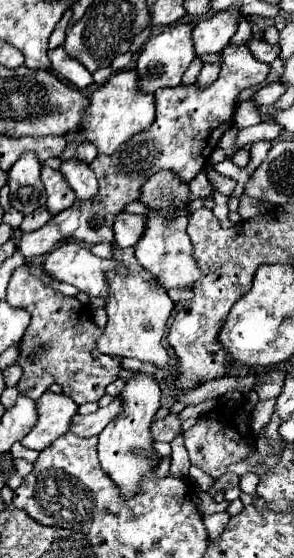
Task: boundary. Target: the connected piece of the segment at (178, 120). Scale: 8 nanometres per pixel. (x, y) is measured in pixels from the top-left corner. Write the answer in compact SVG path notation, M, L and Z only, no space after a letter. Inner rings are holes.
M245 44L227 46L223 56L223 68L219 78L207 90L199 90L195 86L177 86L177 88L161 88L155 92L155 122L149 130L139 132L133 140L127 140L117 154L113 156L97 156L89 166L93 168L99 180L99 192L93 202L75 202L71 208L55 214L45 226L33 232L23 232L17 250L25 256L25 260L41 258L49 254L63 240L79 240L87 244L113 242L113 220L123 210L125 204L137 200L141 184L153 176L157 170L167 168L175 170L181 180L193 180L195 174L203 170L203 164L209 160L211 152L219 144L219 136L233 124L235 102L241 90L261 84L269 74L269 66L255 60Z

